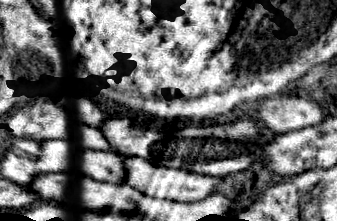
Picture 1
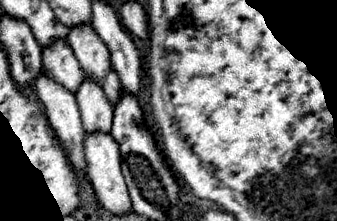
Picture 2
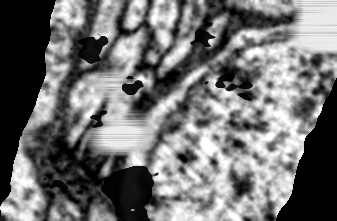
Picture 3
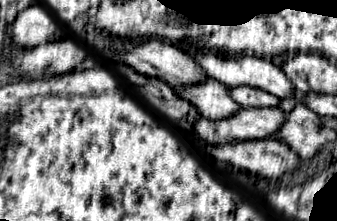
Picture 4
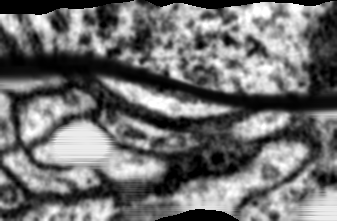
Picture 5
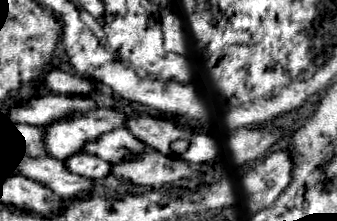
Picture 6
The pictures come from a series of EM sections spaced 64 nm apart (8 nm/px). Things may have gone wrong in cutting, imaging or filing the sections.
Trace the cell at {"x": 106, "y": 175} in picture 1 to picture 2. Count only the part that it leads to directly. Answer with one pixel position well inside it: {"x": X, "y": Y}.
{"x": 96, "y": 116}

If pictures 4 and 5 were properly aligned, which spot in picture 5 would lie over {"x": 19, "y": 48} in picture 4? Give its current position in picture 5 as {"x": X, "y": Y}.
{"x": 312, "y": 123}

